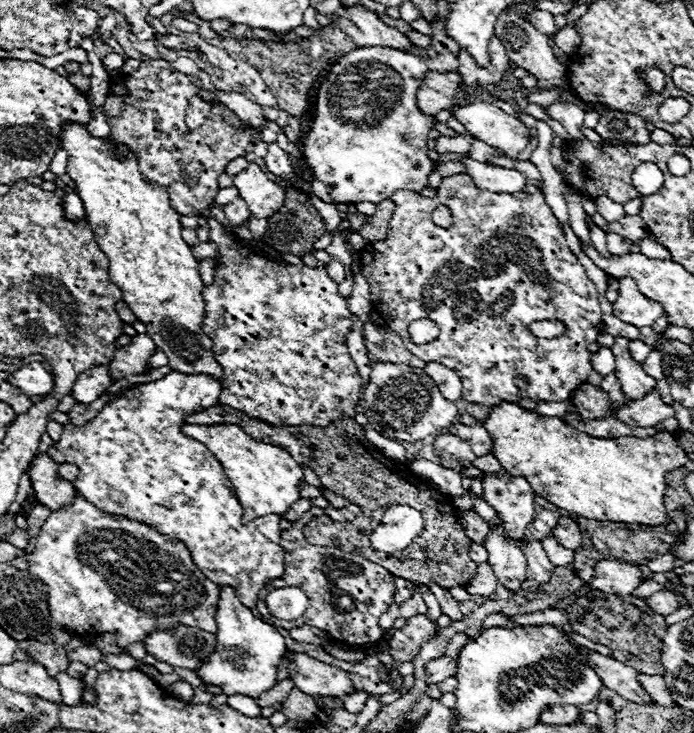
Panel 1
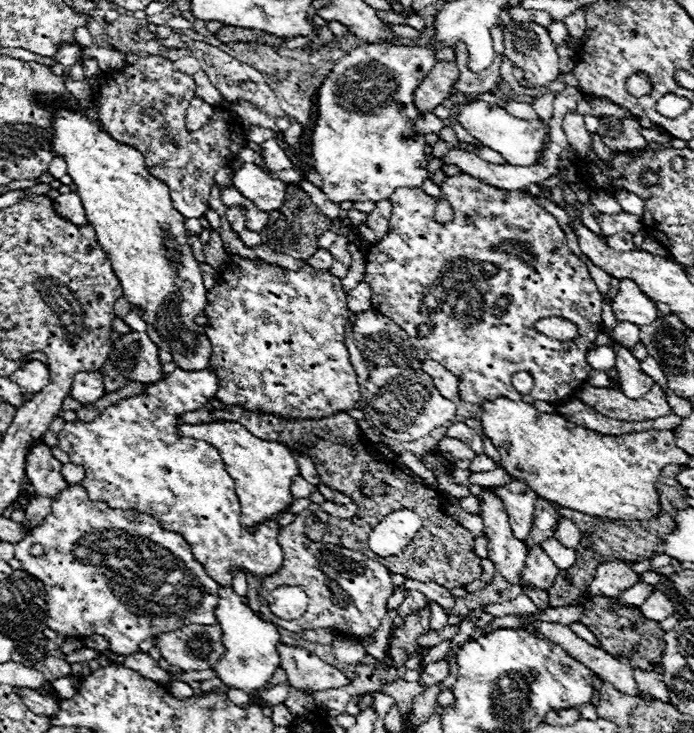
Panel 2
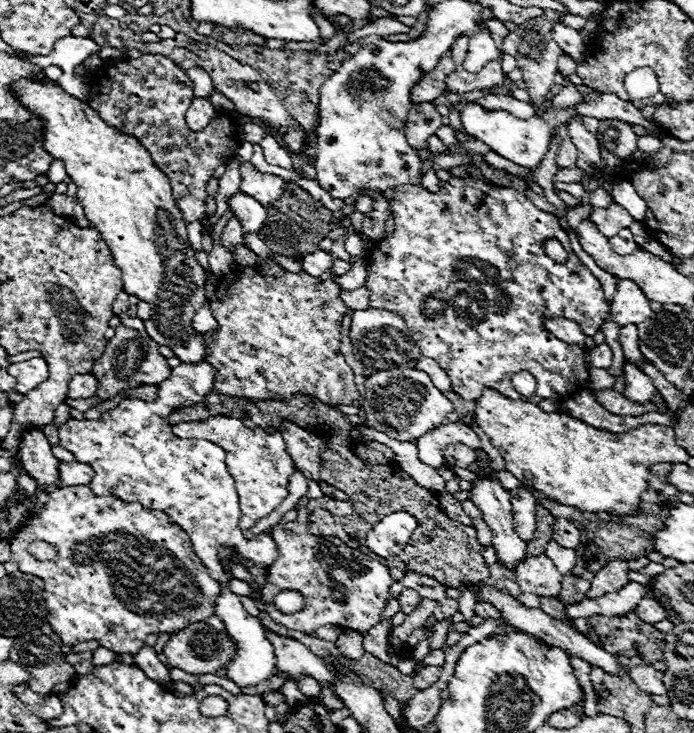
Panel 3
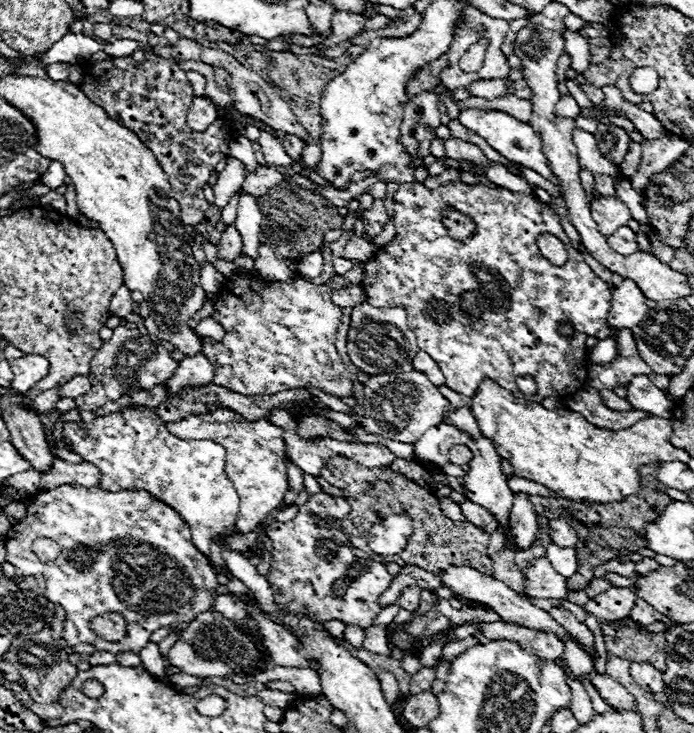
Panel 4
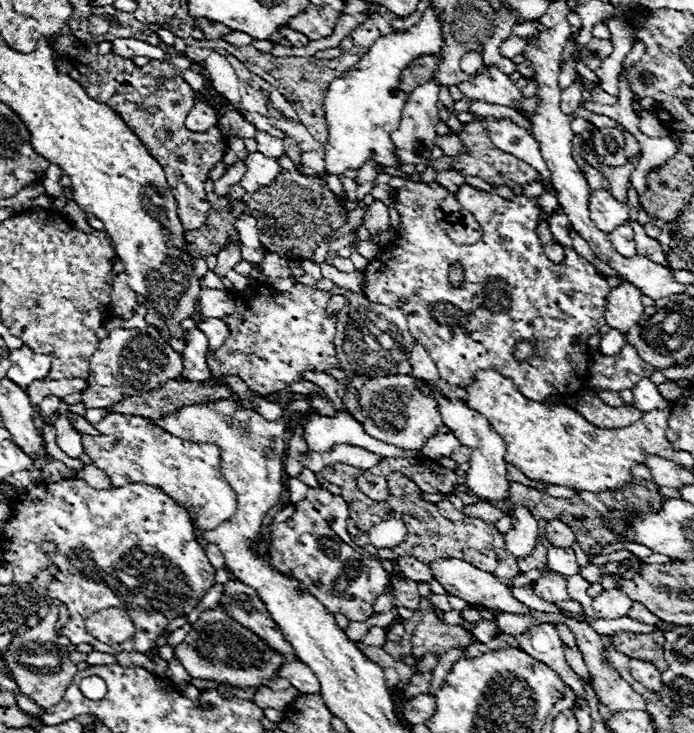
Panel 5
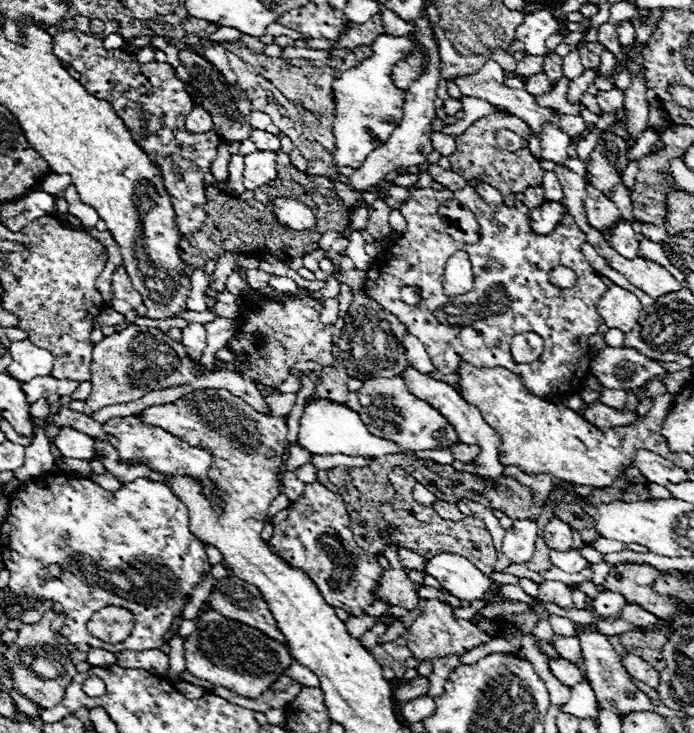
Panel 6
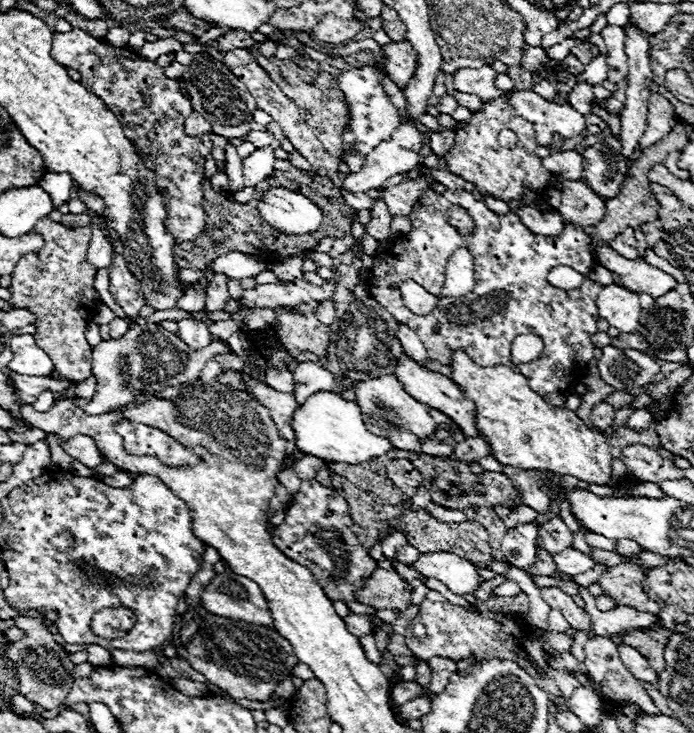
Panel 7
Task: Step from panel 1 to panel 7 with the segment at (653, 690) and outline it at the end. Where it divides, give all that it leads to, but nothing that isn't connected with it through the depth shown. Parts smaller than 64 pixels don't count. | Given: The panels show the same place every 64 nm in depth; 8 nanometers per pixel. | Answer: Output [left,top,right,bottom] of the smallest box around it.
[618,644,658,684]

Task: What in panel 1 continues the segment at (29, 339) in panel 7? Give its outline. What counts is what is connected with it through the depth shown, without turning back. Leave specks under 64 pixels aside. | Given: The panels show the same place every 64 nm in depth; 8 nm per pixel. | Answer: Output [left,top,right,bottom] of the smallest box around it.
[10,362,54,396]

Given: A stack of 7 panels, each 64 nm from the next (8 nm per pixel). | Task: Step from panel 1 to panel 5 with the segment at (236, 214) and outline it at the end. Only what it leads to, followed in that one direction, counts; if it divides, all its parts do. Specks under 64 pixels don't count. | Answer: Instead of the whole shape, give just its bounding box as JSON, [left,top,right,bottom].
[214,244,242,276]

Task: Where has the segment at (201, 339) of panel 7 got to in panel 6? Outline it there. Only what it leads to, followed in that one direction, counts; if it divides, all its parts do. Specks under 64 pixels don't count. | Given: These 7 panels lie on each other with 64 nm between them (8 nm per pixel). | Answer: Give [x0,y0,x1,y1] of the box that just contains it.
[182,324,206,374]

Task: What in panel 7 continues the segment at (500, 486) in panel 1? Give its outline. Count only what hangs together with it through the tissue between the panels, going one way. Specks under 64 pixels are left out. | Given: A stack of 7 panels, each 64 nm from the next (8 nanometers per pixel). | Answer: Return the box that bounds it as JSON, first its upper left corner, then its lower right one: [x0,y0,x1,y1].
[500,522,538,568]

